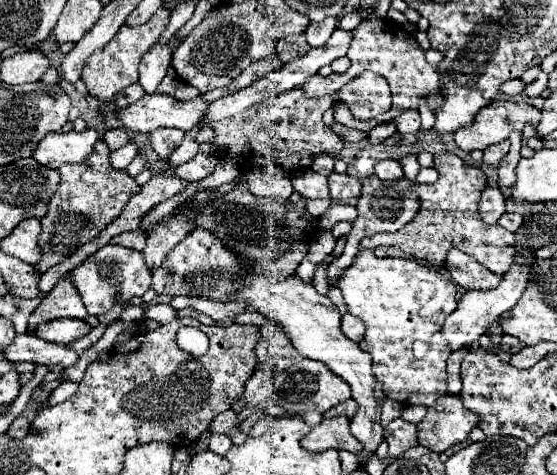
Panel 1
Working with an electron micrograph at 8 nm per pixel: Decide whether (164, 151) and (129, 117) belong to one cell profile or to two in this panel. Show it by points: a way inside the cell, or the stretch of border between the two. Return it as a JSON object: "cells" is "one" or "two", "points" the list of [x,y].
{"cells":"two","points":[[150,134],[153,131],[162,128],[181,129],[181,131],[185,132]]}

